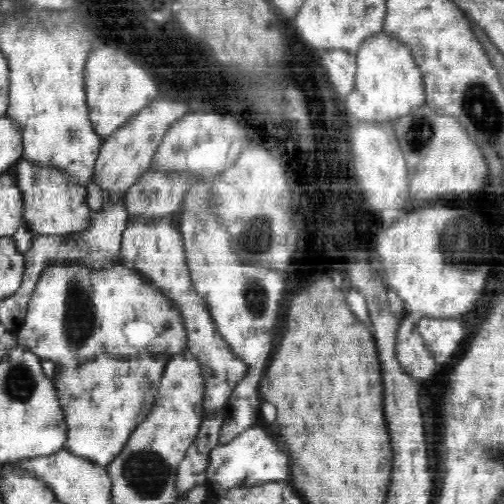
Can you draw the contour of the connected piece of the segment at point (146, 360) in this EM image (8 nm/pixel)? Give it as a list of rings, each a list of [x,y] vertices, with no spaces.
[[[170,355],[162,357],[141,356],[140,358],[102,358],[100,362],[88,362],[88,366],[78,368],[69,365],[57,365],[54,371],[56,394],[65,417],[68,428],[65,449],[79,457],[84,457],[94,465],[106,467],[120,452],[123,451],[128,440],[140,422],[143,422],[154,407],[156,392],[160,386],[160,374],[164,372],[164,362],[168,362]]]

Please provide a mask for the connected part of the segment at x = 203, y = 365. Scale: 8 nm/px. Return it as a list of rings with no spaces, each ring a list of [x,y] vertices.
[[[173,219],[129,221],[124,228],[119,258],[123,266],[134,270],[159,289],[160,293],[168,298],[172,308],[180,313],[180,318],[185,324],[187,349],[200,363],[201,375],[205,382],[204,403],[202,404],[204,416],[214,417],[216,413],[223,412],[233,387],[245,374],[246,366],[234,356],[229,344],[221,337],[221,334],[218,334],[217,326],[204,298],[194,290],[187,258],[184,254],[183,240],[180,238],[179,229]]]

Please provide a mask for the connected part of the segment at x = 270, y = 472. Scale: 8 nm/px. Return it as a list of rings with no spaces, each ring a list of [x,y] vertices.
[[[252,426],[238,434],[236,438],[212,450],[207,469],[207,481],[224,489],[256,486],[264,481],[284,481],[290,474],[290,458],[282,452],[276,440],[260,426]]]

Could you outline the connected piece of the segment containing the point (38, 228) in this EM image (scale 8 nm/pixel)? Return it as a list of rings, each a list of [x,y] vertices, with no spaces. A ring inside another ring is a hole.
[[[21,159],[9,170],[18,175],[19,189],[23,191],[23,222],[35,236],[66,236],[84,232],[90,228],[90,208],[86,202],[86,186],[72,182],[72,178],[60,169],[40,166]]]

